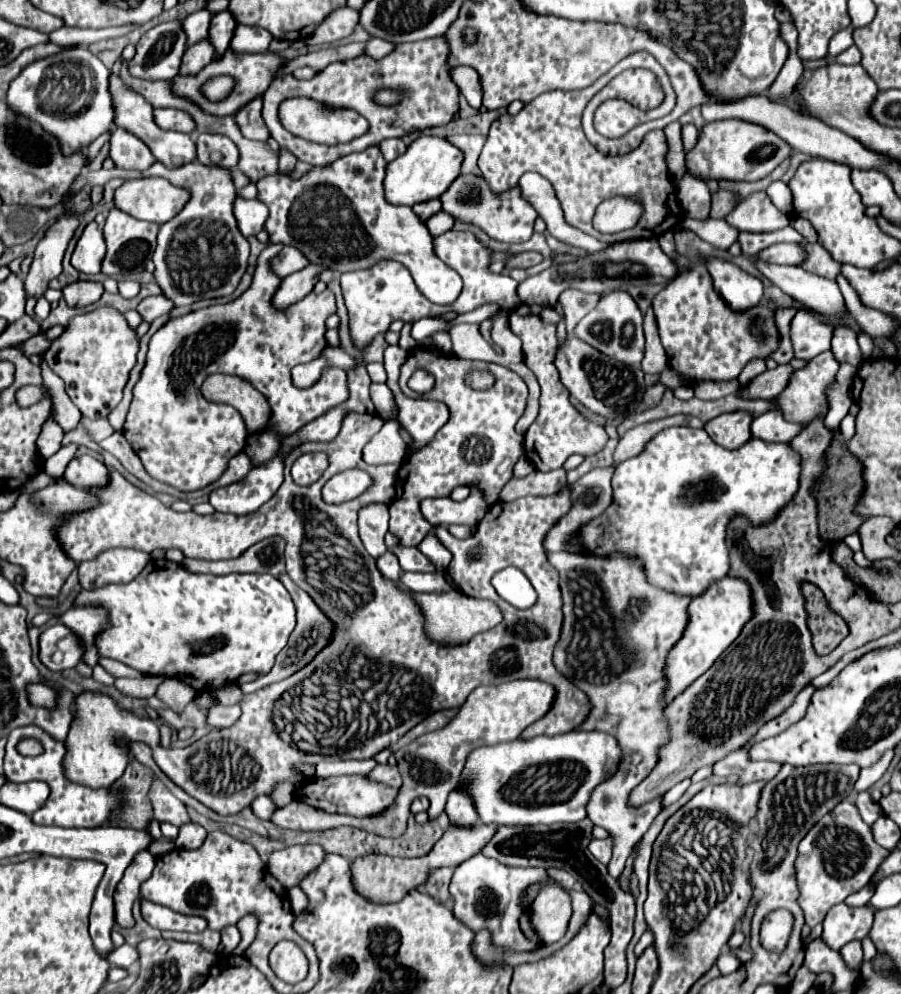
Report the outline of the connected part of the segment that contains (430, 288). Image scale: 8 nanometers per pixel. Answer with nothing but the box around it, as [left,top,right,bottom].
[257,145,461,305]

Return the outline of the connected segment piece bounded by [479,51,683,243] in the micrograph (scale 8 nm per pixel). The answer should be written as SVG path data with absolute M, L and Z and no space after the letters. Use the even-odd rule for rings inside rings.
M637 51L623 61L619 61L609 73L599 77L591 87L581 91L551 91L547 95L541 95L533 99L533 103L525 105L515 117L505 113L501 115L489 131L487 143L479 157L479 169L485 173L485 179L489 179L489 185L497 191L507 191L515 185L515 179L519 179L527 171L541 173L555 189L555 195L563 207L565 221L573 227L579 227L587 235L603 241L603 243L615 243L615 241L627 241L627 239L649 239L657 237L663 231L675 227L675 219L683 217L681 207L679 213L671 213L671 205L675 203L675 187L669 179L669 171L665 165L665 135L663 131L649 131L639 147L625 155L605 155L597 151L593 143L585 137L581 129L581 113L589 99L601 91L617 73L625 69L643 67L655 73L655 77L661 77L661 87L665 93L665 99L673 99L671 83L663 71L663 67L655 61L653 55L645 51ZM611 197L637 197L643 207L643 215L637 221L635 227L615 233L615 235L601 235L593 229L591 219L597 209L597 205Z

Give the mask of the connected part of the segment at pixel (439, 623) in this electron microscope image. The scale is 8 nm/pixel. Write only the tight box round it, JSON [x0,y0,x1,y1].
[409,589,501,645]

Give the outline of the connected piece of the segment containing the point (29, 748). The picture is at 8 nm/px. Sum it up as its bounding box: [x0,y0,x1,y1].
[17,739,43,755]

